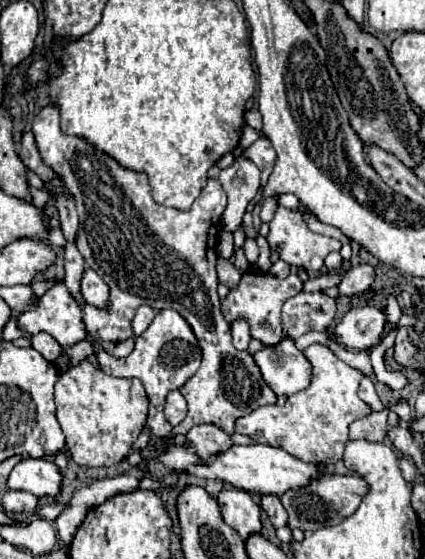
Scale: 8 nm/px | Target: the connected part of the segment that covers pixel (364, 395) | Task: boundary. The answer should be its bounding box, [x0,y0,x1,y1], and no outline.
[360,378,384,410]

